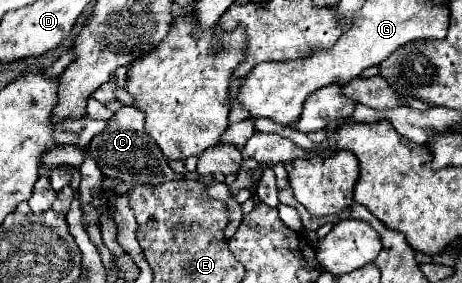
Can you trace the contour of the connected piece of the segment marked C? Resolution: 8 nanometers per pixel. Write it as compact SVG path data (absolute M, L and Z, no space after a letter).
M122 106L106 124L106 128L92 138L88 154L98 160L98 166L102 168L104 176L110 178L122 178L130 184L162 184L166 180L182 178L182 174L174 172L158 144L146 134L144 130L144 112L140 112L136 106Z

